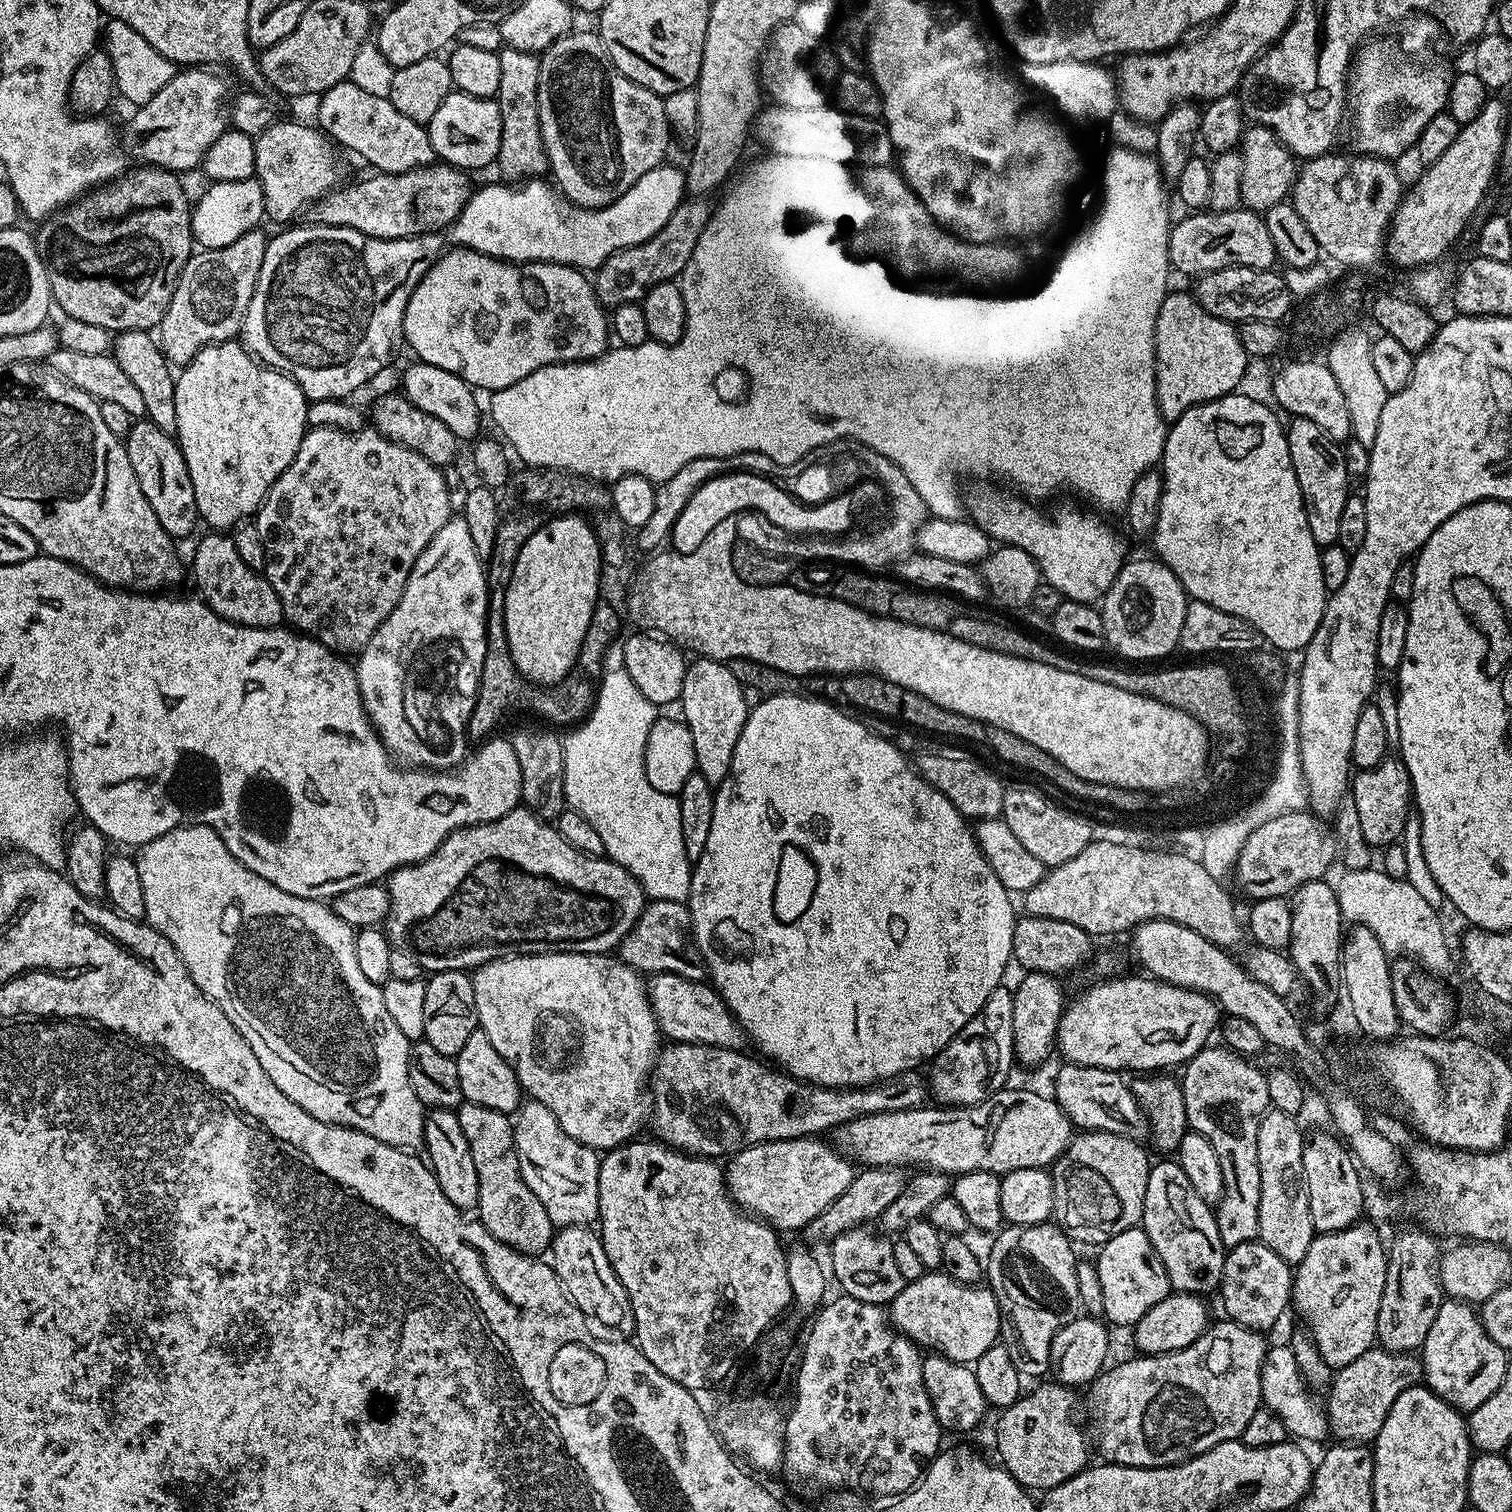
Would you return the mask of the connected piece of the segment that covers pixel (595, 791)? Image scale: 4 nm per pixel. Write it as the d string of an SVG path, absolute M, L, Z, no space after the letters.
M616 666L613 672L610 670L603 673L602 679L599 681L598 691L596 693L596 703L592 706L592 713L588 719L583 721L579 726L573 727L569 736L563 737L564 741L564 802L571 811L582 814L582 818L586 818L586 822L590 822L590 826L594 826L594 830L598 830L598 835L602 837L602 846L604 847L604 856L622 866L633 875L633 878L640 883L641 890L644 891L645 897L654 900L665 900L666 902L685 902L690 894L690 882L692 881L693 861L688 859L686 854L686 842L682 838L682 810L680 809L679 799L670 793L663 793L654 790L650 786L650 781L646 776L646 766L644 759L646 758L647 738L650 737L651 727L654 726L658 719L658 708L650 702L650 698L646 698L646 694L642 694L642 690L638 690L638 686L634 686L634 682L630 678L630 674L624 671L623 667Z

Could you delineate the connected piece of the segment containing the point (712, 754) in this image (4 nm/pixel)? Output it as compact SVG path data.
M696 658L693 661L688 664L678 704L684 707L682 720L693 738L695 771L706 778L706 782L719 786L730 770L730 762L734 762L734 746L738 746L742 726L748 721L750 703L744 697L744 685L738 682L738 678L734 678L725 661L707 658Z

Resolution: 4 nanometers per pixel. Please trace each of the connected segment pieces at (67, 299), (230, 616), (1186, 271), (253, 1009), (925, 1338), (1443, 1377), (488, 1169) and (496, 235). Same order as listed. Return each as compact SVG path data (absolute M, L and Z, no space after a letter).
M140 166L137 172L129 171L118 180L113 180L107 186L101 186L83 196L79 200L72 201L67 208L61 208L59 212L53 212L47 220L35 229L34 239L36 249L46 266L46 274L50 278L50 290L52 299L57 309L64 311L67 318L78 318L78 322L90 322L90 326L102 326L108 332L119 334L121 332L146 332L155 329L160 319L166 314L170 306L170 298L176 289L176 279L180 271L186 266L194 251L192 238L192 208L184 188L180 185L181 177L174 172L168 172L164 168L155 166Z
M212 530L200 540L196 553L192 556L190 576L196 579L195 591L205 604L209 604L222 618L243 628L278 628L285 623L282 602L270 586L268 577L255 572L238 554L232 536L220 530Z
M1196 210L1185 220L1171 225L1168 258L1173 269L1184 276L1199 278L1223 268L1272 268L1277 263L1274 241L1266 230L1263 215L1251 210L1213 212Z
M187 824L184 828L170 830L158 838L154 838L148 844L139 845L137 852L140 853L135 853L134 859L138 866L138 875L142 877L142 886L146 894L147 923L151 924L152 927L162 933L164 937L172 943L174 950L178 950L178 954L182 958L182 962L186 966L190 978L194 978L194 982L198 986L200 993L208 997L209 1000L214 1001L222 1010L222 1014L226 1014L226 1018L230 1018L230 1022L234 1022L238 1034L242 1034L242 1038L246 1038L250 1050L254 1050L258 1062L262 1062L262 1070L266 1070L266 1074L270 1074L270 1082L274 1082L274 1086L278 1086L278 1090L282 1090L282 1094L286 1094L286 1098L290 1098L290 1102L298 1102L298 1106L302 1106L302 1110L306 1110L306 1114L310 1114L315 1120L321 1120L327 1124L341 1124L342 1126L353 1128L354 1130L362 1130L362 1134L370 1134L370 1138L378 1138L378 1142L386 1142L386 1146L394 1146L395 1148L403 1148L405 1150L419 1149L424 1143L424 1117L426 1115L426 1109L424 1103L418 1098L418 1094L414 1094L414 1086L410 1086L410 1074L408 1073L408 1049L410 1047L410 1041L406 1038L406 1034L402 1034L402 1030L398 1030L398 1025L394 1023L394 1018L390 1018L389 1012L386 1011L386 1002L382 1002L381 985L370 982L370 978L366 978L362 974L362 970L358 966L358 957L354 954L356 932L353 927L344 922L338 914L332 911L327 903L319 900L298 898L294 894L286 894L286 890L278 890L278 886L266 882L266 878L254 874L254 870L242 866L242 862L238 862L238 858L234 858L234 854L230 854L230 850L226 850L226 846L222 842L220 835L201 824Z
M942 1270L925 1271L922 1278L905 1283L891 1302L890 1323L921 1349L935 1350L939 1355L969 1366L975 1365L976 1360L1000 1340L1000 1311L992 1289L959 1284Z
M1446 1298L1440 1303L1438 1318L1434 1318L1433 1324L1430 1325L1430 1334L1426 1334L1424 1347L1419 1349L1418 1355L1424 1366L1423 1383L1438 1398L1442 1398L1450 1406L1460 1409L1467 1414L1473 1412L1482 1402L1502 1386L1506 1378L1506 1366L1510 1363L1510 1356L1502 1346L1498 1346L1490 1334L1483 1328L1483 1322L1480 1320L1477 1309L1471 1304L1465 1304L1462 1300L1453 1300Z
M467 1102L461 1103L460 1107L455 1109L458 1122L462 1122L462 1134L466 1134L466 1142L470 1142L470 1154L474 1158L474 1166L478 1166L478 1219L486 1230L490 1230L490 1234L494 1234L494 1238L498 1238L498 1242L502 1242L506 1246L510 1246L514 1250L523 1252L527 1256L539 1257L544 1252L547 1253L552 1247L552 1238L554 1235L554 1225L550 1214L546 1214L546 1206L542 1206L542 1202L538 1202L538 1198L534 1198L534 1190L530 1190L530 1186L526 1186L526 1182L522 1178L522 1170L518 1166L518 1150L514 1146L514 1130L512 1129L512 1120L509 1113L499 1112L498 1110L490 1110L486 1106L478 1106Z
M659 164L654 170L642 174L642 178L638 178L638 182L634 182L634 186L630 186L630 190L622 194L622 198L610 202L605 208L569 207L558 195L557 189L551 183L543 184L545 181L540 178L477 187L460 217L447 229L446 235L452 239L453 245L472 248L496 260L518 264L568 264L572 268L595 270L602 266L602 262L606 262L606 258L610 258L610 254L654 238L654 234L658 234L658 230L662 230L662 226L670 222L676 207L686 196L684 172L671 168L670 164Z

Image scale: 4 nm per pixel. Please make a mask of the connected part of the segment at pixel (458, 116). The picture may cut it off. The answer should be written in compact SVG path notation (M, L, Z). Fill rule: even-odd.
M454 90L446 102L438 106L434 118L430 118L426 127L436 155L443 163L461 170L495 165L498 146L502 142L502 114L500 104L494 98L474 98Z

